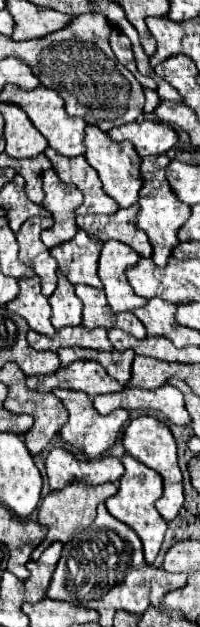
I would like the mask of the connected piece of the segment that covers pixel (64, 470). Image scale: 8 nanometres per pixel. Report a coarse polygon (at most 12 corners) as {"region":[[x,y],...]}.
{"region":[[61,448],[45,466],[51,490],[117,484],[119,458],[77,460]]}

